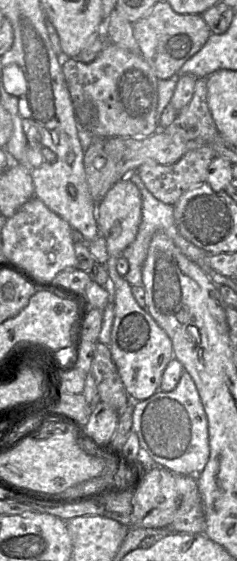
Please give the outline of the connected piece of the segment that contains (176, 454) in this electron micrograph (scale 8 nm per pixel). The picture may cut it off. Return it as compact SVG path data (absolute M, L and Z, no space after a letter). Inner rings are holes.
M183 370L179 383L172 391L163 392L159 389L148 399L131 400L131 404L133 405L131 431L136 433L140 447L157 465L184 476L197 476L203 471L210 456L208 420L196 385L186 370Z

